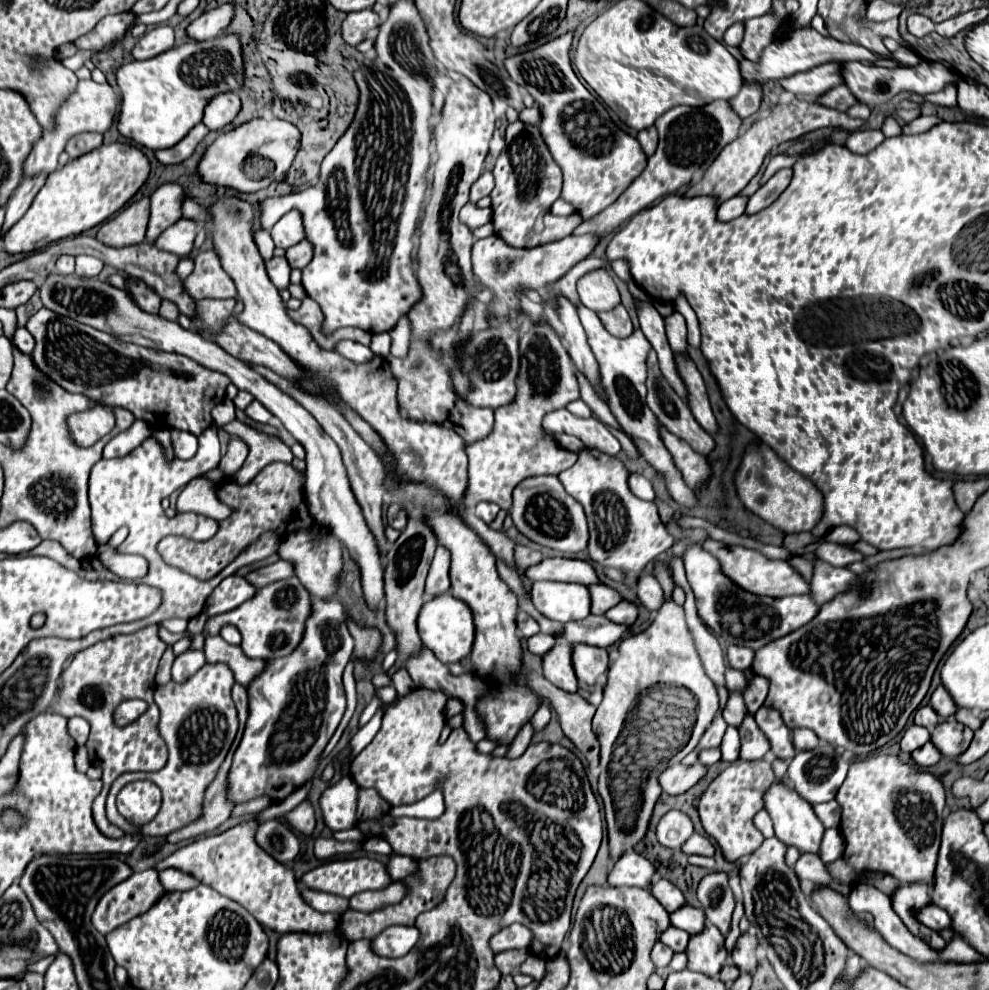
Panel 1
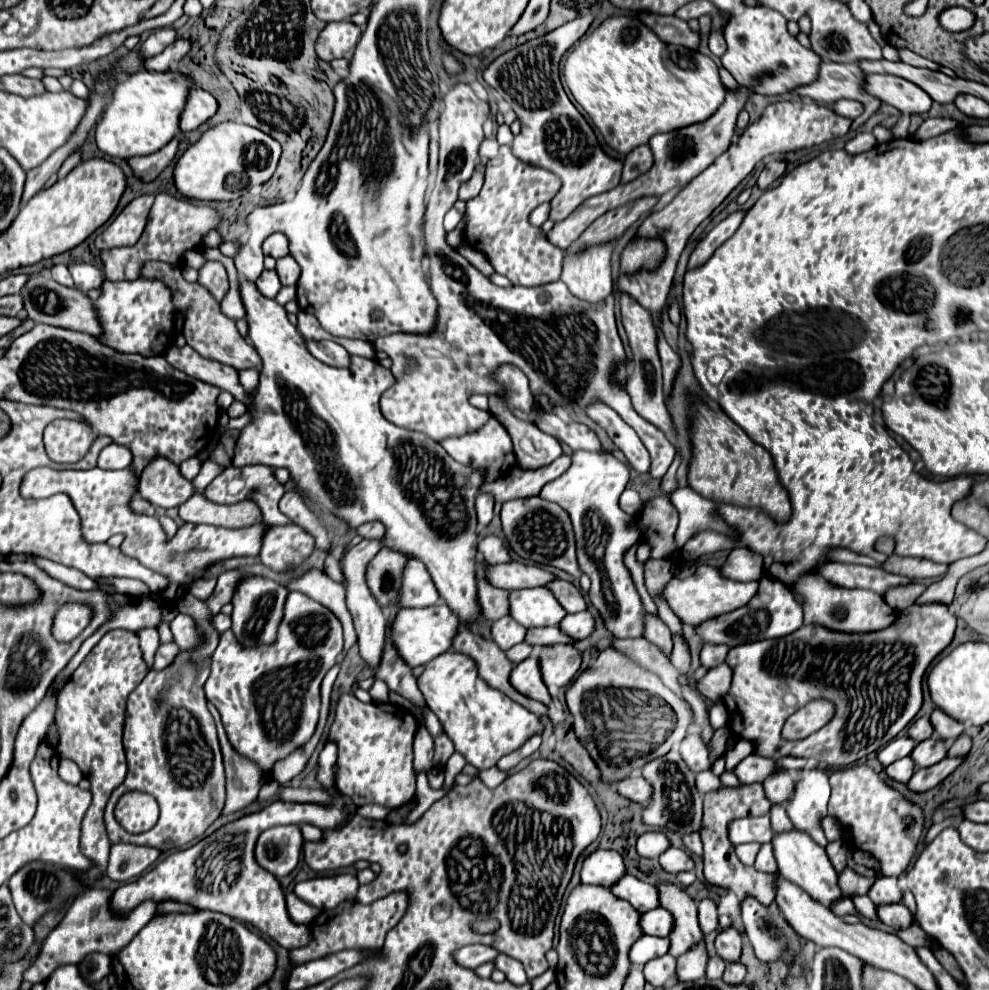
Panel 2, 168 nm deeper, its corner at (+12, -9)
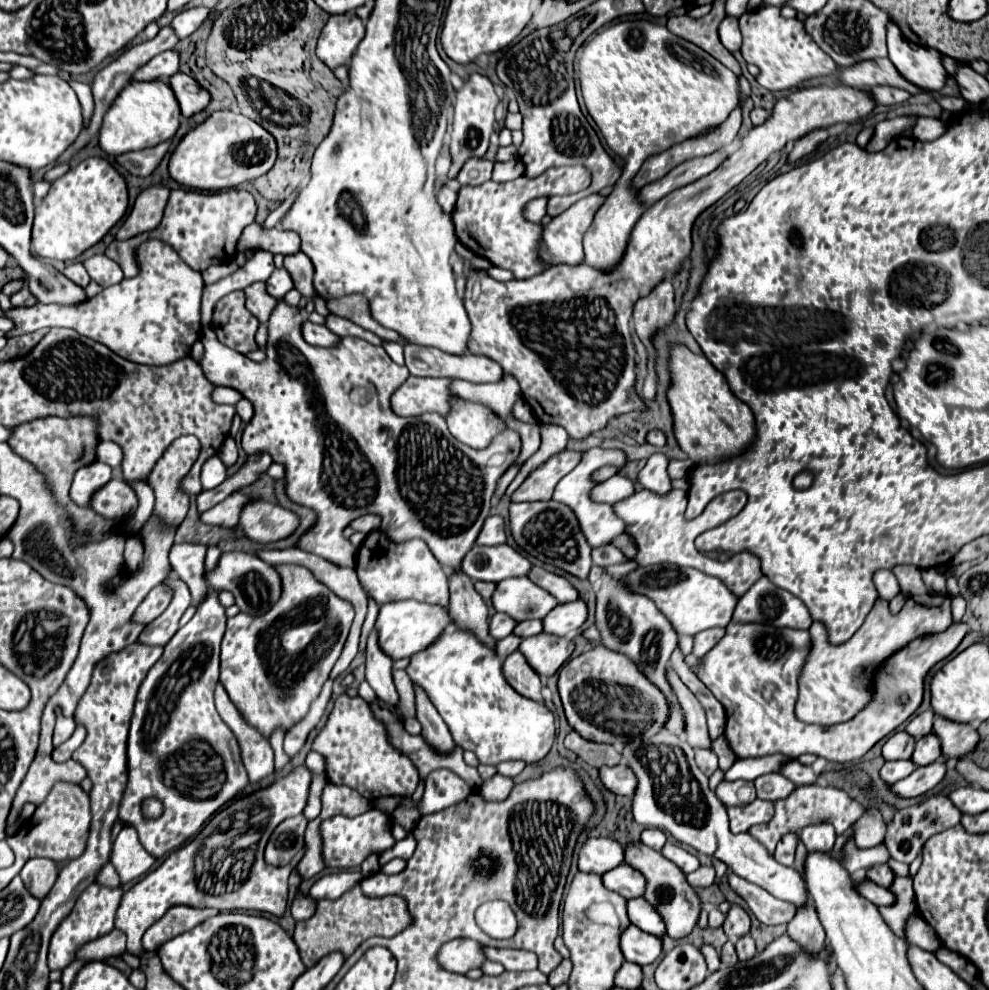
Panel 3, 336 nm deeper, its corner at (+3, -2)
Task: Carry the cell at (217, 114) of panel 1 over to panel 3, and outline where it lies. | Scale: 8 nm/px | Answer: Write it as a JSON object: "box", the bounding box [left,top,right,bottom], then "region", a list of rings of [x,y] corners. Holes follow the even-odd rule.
{"box":[167,73,209,117],"region":[[[175,73],[173,77],[169,77],[167,83],[179,103],[183,117],[191,117],[207,107],[207,101],[209,101],[207,91],[193,77],[185,73]]]}

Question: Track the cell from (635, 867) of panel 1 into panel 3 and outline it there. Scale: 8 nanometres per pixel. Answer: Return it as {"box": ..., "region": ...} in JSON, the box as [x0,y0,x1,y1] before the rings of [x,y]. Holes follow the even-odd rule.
{"box":[579,839,623,873],"region":[[[587,839],[579,851],[579,871],[607,873],[623,863],[623,847],[613,839]]]}

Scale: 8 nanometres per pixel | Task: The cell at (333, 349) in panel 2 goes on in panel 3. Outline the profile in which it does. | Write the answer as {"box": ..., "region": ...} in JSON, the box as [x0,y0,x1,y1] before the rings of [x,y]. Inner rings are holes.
{"box":[301,321,339,347],"region":[[[305,321],[301,325],[301,333],[309,345],[317,345],[317,347],[333,347],[339,341],[339,337],[335,333],[331,333],[325,325],[317,325],[311,321]]]}

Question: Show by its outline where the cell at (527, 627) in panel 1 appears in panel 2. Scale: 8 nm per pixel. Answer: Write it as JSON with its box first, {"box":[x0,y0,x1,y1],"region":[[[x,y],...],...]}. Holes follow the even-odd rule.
{"box":[492,616,526,652],"region":[[[504,616],[502,620],[492,624],[492,638],[494,642],[506,652],[508,648],[512,648],[514,644],[524,642],[526,636],[526,628],[522,628],[514,618]]]}

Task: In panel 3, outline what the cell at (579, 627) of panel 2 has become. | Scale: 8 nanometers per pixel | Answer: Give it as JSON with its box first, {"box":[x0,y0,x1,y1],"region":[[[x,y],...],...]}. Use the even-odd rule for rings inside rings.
{"box":[543,599,587,637],"region":[[[581,599],[557,603],[555,609],[551,609],[551,613],[543,617],[543,631],[557,637],[569,637],[579,631],[585,619],[587,619],[587,605]]]}

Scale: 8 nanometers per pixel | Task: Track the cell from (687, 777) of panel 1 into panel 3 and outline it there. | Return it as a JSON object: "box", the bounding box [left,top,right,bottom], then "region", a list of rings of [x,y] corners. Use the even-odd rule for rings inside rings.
{"box":[599,765,635,795],"region":[[[603,765],[599,769],[599,779],[603,787],[615,795],[633,795],[635,793],[635,775],[627,765]]]}

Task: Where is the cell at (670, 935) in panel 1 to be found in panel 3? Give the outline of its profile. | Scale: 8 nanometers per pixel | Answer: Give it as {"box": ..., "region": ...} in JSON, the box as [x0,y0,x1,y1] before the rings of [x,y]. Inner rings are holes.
{"box":[619,925,661,965],"region":[[[629,925],[621,937],[619,945],[623,951],[623,957],[637,965],[649,965],[661,955],[661,939],[651,937],[649,933],[643,933],[641,929],[635,929],[635,925]]]}

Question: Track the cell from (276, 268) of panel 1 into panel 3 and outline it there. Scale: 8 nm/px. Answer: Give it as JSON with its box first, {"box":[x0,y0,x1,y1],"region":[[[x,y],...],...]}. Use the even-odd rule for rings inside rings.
{"box":[267,269,293,299],"region":[[[275,269],[273,275],[267,279],[267,293],[275,299],[285,297],[285,293],[289,293],[291,289],[293,289],[293,281],[287,269]]]}

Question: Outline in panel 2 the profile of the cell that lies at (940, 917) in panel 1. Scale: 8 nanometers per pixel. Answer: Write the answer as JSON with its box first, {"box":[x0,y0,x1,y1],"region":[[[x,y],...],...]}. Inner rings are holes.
{"box":[878,904,914,930],"region":[[[886,904],[878,908],[878,918],[892,930],[904,930],[914,924],[914,914],[904,904]]]}

